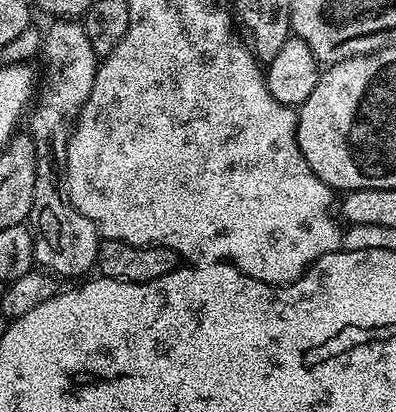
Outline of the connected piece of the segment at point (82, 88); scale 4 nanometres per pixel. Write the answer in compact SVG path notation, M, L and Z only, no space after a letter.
M56 19L51 24L42 33L42 54L44 53L44 61L48 66L44 73L42 69L36 110L34 105L30 113L30 136L36 142L36 156L40 159L56 157L59 153L61 156L67 150L72 129L80 118L86 99L90 99L98 68L96 52L90 47L90 39L79 20Z

